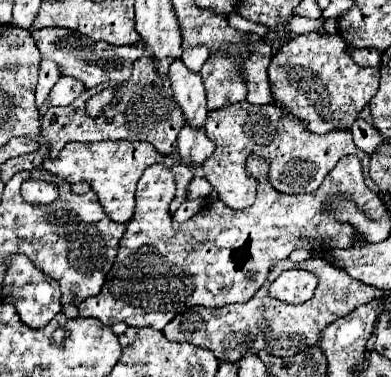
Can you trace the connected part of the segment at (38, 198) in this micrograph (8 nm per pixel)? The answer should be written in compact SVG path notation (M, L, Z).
M29 178L21 186L21 196L27 204L35 204L35 206L51 204L51 202L57 200L59 188L55 188L55 184L51 184L51 182Z

